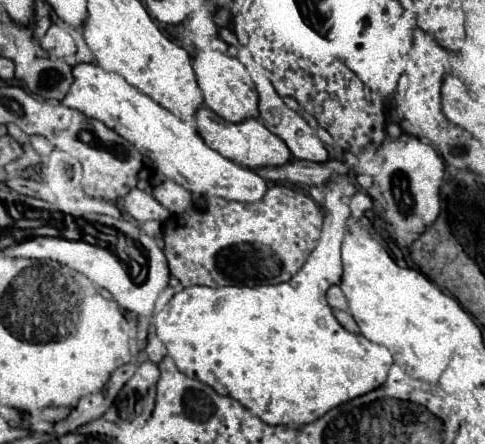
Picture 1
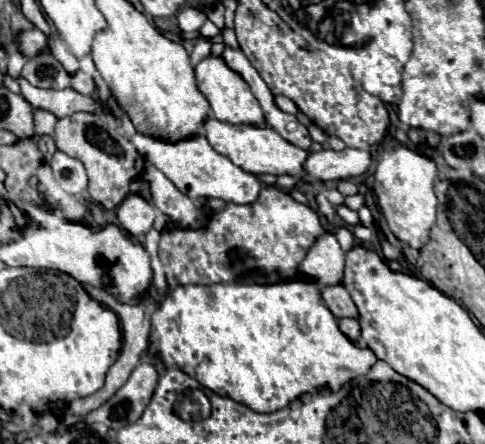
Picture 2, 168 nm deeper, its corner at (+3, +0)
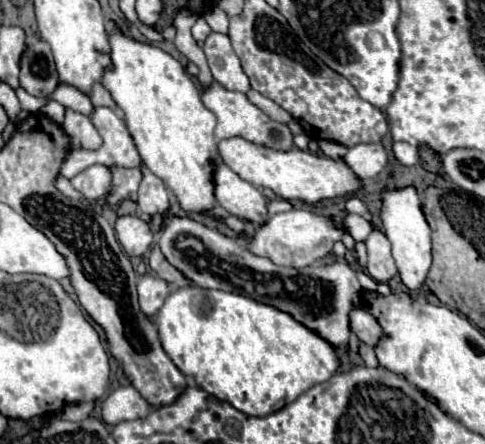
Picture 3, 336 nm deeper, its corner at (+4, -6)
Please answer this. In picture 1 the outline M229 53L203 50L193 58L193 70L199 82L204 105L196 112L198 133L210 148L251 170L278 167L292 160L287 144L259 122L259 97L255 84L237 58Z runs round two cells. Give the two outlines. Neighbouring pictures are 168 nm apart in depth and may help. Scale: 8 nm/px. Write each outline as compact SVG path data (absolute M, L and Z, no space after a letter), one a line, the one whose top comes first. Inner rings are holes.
M211 48L211 50L199 52L193 58L193 70L199 82L204 105L228 122L237 123L251 118L259 119L259 97L255 84L245 66L233 57L229 53L216 52L215 48Z
M202 105L197 109L196 122L198 133L200 133L204 142L210 148L219 152L221 156L233 160L240 166L246 166L251 170L278 167L287 164L293 158L287 144L279 136L275 136L269 129L265 128L265 125L261 124L259 119L251 118L237 123L228 122L228 120L224 120L224 118L215 114L208 106Z

